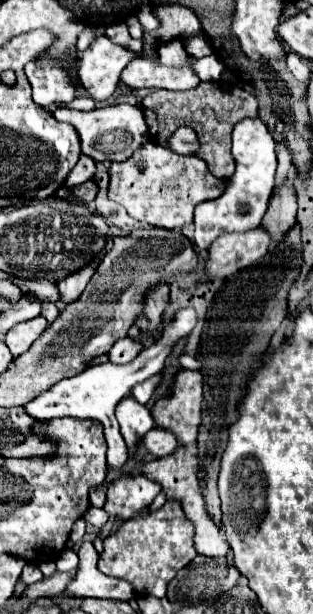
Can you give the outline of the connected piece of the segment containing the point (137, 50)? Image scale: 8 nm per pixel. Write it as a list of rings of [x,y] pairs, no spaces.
[[[126,23],[108,26],[106,35],[113,43],[132,51],[136,55],[141,54],[143,43],[140,39],[133,39],[130,36]]]

